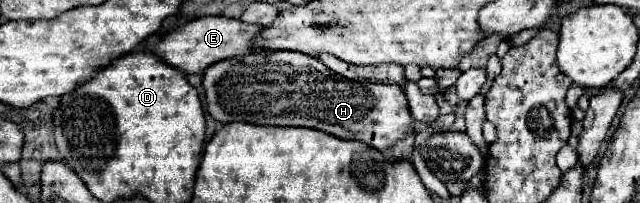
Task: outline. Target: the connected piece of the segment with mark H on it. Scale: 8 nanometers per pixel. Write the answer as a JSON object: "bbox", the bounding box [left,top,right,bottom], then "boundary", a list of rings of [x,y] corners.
{"bbox":[204,53,414,159],"boundary":[[[248,53],[244,57],[214,63],[204,73],[206,107],[208,113],[220,123],[254,123],[254,125],[276,125],[276,127],[310,127],[330,133],[338,139],[356,139],[378,149],[386,159],[408,159],[414,151],[414,119],[408,109],[404,89],[400,85],[384,83],[356,83],[344,77],[332,77],[330,69],[316,59],[302,53]]]}

